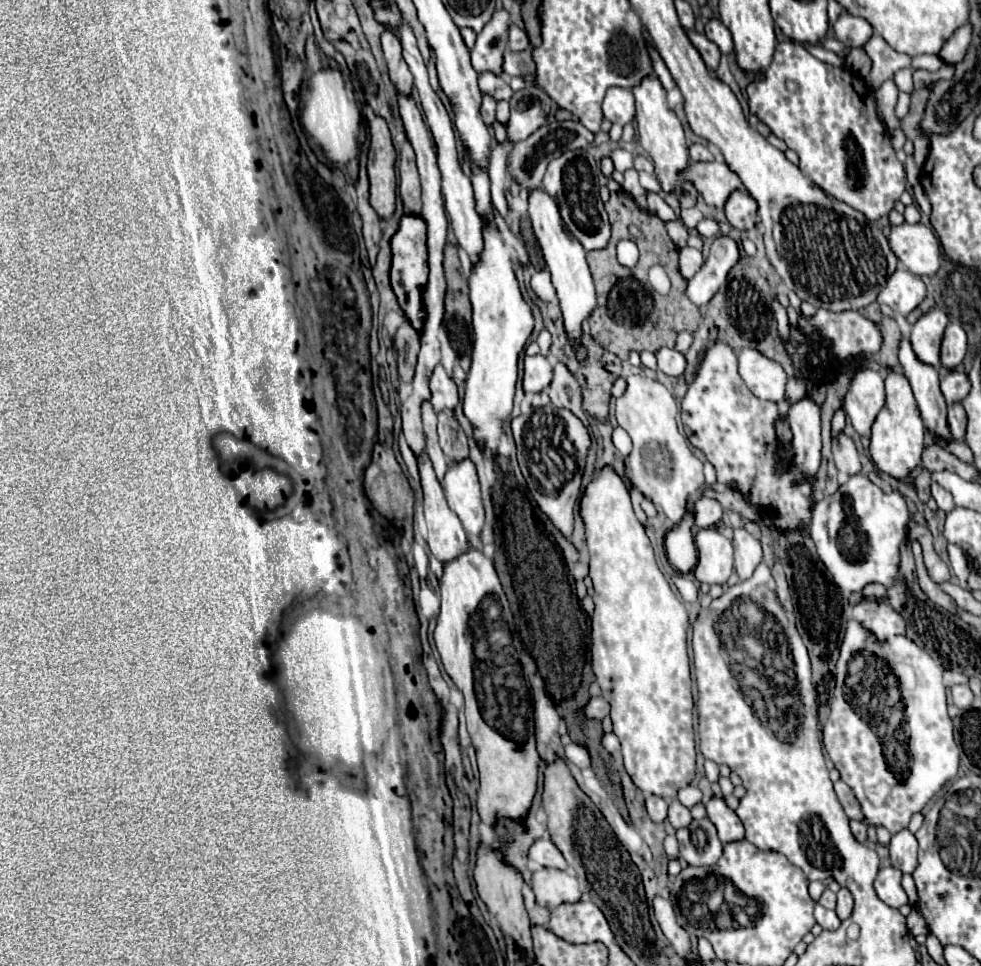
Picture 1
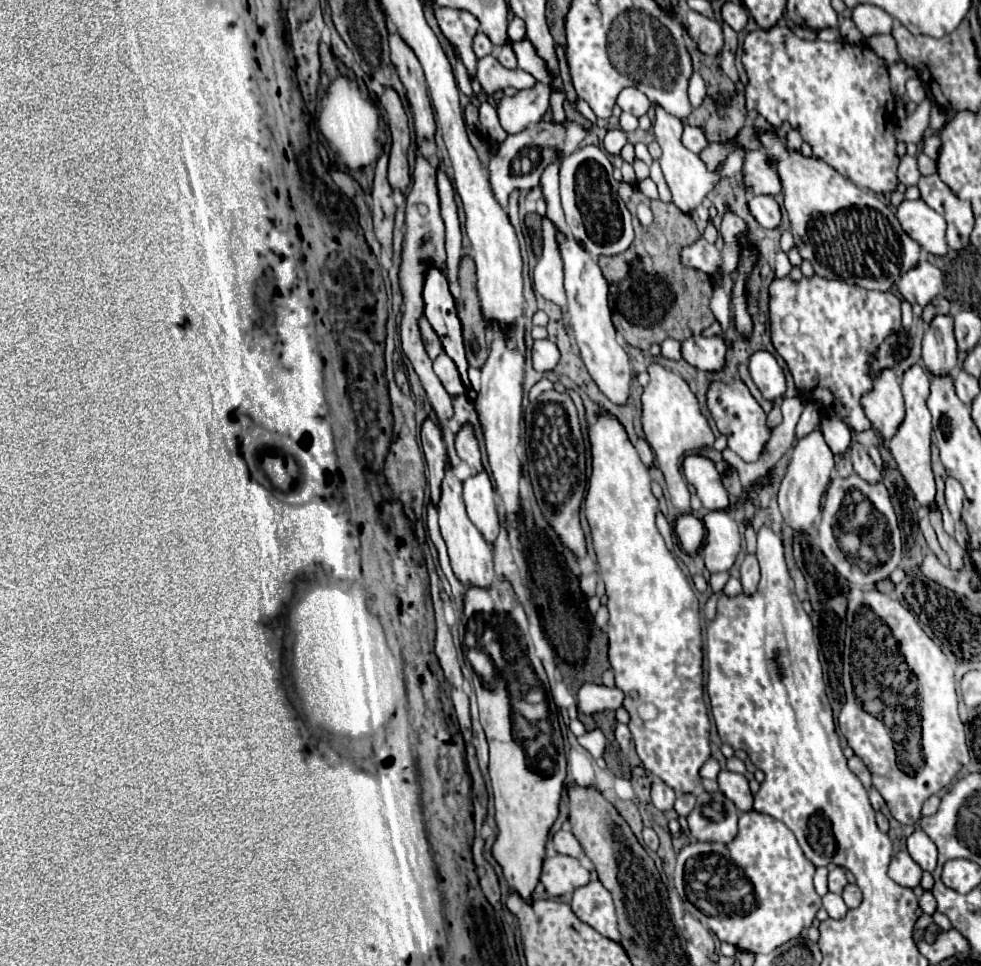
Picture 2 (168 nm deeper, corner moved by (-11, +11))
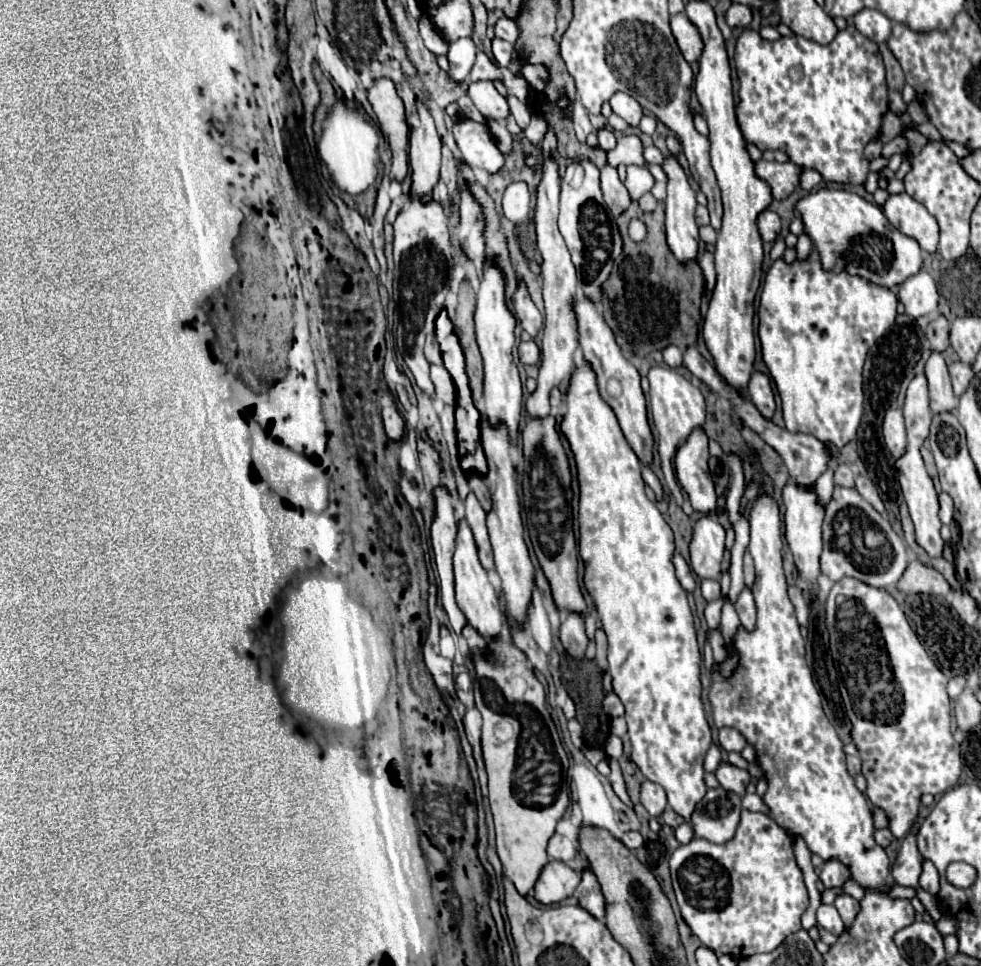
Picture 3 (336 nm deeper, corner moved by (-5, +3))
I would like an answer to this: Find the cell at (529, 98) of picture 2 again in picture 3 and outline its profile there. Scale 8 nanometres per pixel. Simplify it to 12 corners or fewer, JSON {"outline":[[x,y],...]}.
{"outline":[[470,83],[468,97],[496,121],[510,115],[506,99],[492,83]]}

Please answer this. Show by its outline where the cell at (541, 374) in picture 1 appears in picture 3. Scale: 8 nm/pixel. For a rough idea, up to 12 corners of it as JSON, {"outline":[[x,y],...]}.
{"outline":[[534,341],[520,343],[522,365],[538,365],[540,349]]}

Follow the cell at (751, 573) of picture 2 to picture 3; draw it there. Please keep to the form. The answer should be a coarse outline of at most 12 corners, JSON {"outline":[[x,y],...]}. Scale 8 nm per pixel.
{"outline":[[748,587],[734,603],[746,629],[754,629],[756,607]]}

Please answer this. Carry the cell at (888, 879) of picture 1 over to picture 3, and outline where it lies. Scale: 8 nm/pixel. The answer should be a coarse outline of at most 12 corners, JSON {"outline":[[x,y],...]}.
{"outline":[[908,835],[892,865],[892,879],[918,887],[922,855]]}

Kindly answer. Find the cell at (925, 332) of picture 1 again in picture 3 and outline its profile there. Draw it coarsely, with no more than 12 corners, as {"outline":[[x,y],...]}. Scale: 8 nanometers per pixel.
{"outline":[[934,351],[926,361],[932,413],[952,411],[948,367],[942,353]]}

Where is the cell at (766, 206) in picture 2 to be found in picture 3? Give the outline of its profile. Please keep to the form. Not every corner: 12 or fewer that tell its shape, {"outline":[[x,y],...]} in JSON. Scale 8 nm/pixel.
{"outline":[[770,209],[758,215],[758,231],[772,243],[780,233],[780,217]]}

